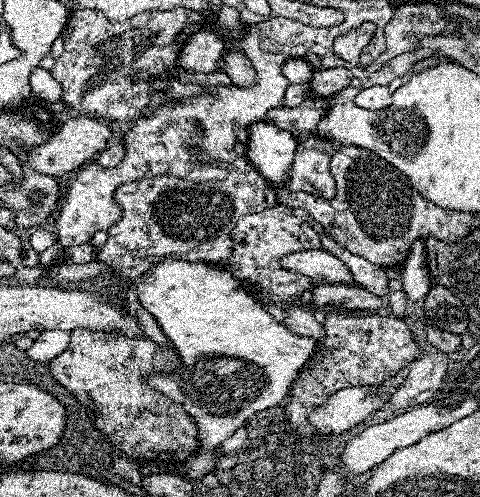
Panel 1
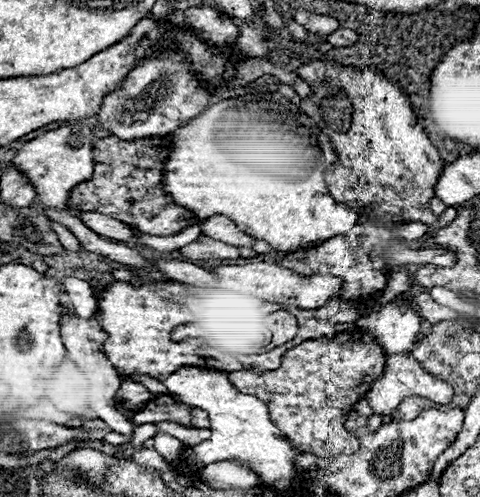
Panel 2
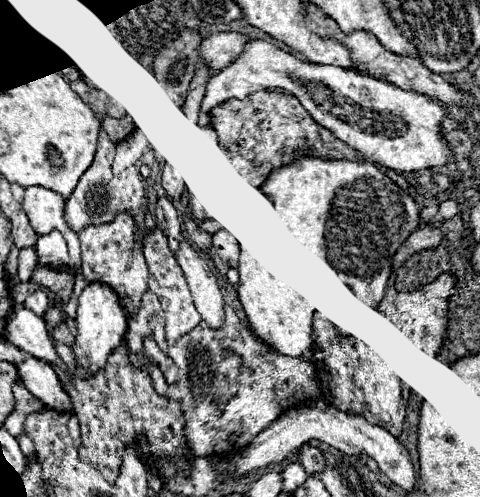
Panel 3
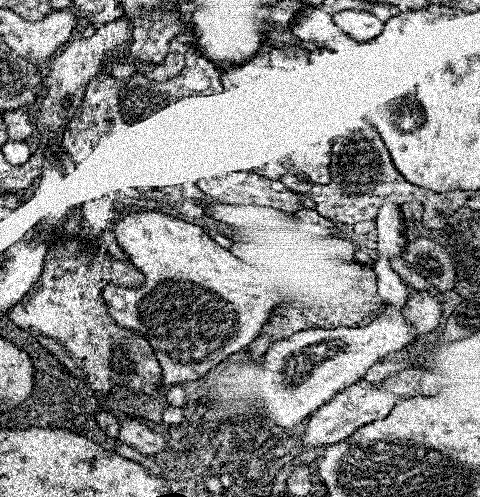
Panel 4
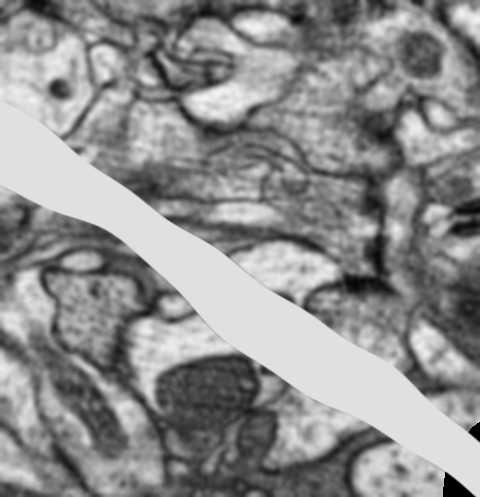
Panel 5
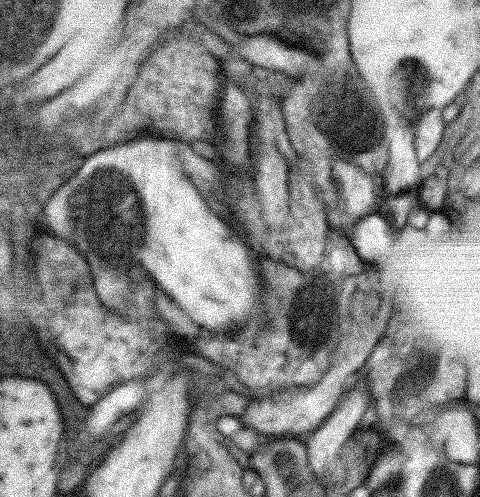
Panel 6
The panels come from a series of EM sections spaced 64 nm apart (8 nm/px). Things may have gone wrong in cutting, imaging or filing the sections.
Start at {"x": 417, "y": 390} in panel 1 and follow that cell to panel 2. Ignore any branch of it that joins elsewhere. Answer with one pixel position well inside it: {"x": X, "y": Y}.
{"x": 14, "y": 190}

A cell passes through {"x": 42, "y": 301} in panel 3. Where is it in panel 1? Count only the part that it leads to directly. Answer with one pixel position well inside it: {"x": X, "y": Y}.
{"x": 295, "y": 94}

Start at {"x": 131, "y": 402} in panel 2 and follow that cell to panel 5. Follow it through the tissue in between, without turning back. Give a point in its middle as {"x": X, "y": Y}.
{"x": 146, "y": 74}

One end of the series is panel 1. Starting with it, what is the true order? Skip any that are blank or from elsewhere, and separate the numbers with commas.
1, 6, 4, 3, 5, 2

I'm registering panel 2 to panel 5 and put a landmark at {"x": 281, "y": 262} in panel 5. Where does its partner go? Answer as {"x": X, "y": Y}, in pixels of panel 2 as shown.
{"x": 289, "y": 221}

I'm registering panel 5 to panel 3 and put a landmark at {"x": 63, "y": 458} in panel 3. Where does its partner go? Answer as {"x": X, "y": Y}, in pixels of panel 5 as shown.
{"x": 352, "y": 16}

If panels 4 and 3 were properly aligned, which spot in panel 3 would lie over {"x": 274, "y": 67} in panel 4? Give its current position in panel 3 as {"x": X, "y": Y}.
{"x": 104, "y": 261}

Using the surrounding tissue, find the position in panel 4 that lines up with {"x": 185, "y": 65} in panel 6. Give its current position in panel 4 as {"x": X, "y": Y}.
{"x": 363, "y": 290}

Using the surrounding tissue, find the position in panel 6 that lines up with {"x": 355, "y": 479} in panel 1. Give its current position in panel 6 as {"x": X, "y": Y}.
{"x": 34, "y": 74}

